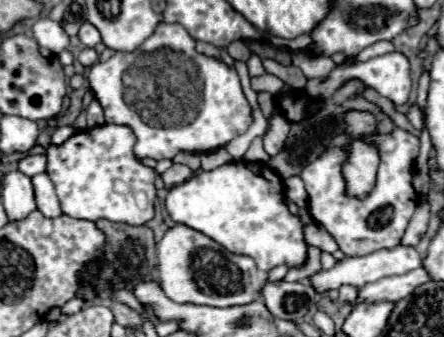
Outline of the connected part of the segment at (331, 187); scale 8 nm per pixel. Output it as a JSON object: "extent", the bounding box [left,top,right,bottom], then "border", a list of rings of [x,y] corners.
{"extent":[301,128,419,256],"border":[[[393,128],[389,134],[369,134],[363,140],[375,146],[381,158],[377,182],[363,200],[347,196],[345,192],[347,184],[341,174],[349,156],[345,146],[329,148],[301,172],[301,180],[305,182],[305,190],[309,194],[309,214],[335,238],[345,256],[365,256],[381,248],[395,248],[417,208],[417,194],[411,186],[411,178],[415,158],[419,154],[419,138],[401,128]]]}

